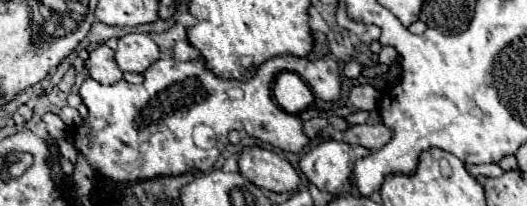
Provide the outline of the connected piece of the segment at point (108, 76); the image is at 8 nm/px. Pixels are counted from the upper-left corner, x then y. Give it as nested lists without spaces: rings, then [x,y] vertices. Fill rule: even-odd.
[[[99,46],[97,50],[93,50],[85,66],[89,70],[89,76],[99,84],[113,84],[123,78],[123,72],[119,70],[113,58],[113,50],[109,46]]]

